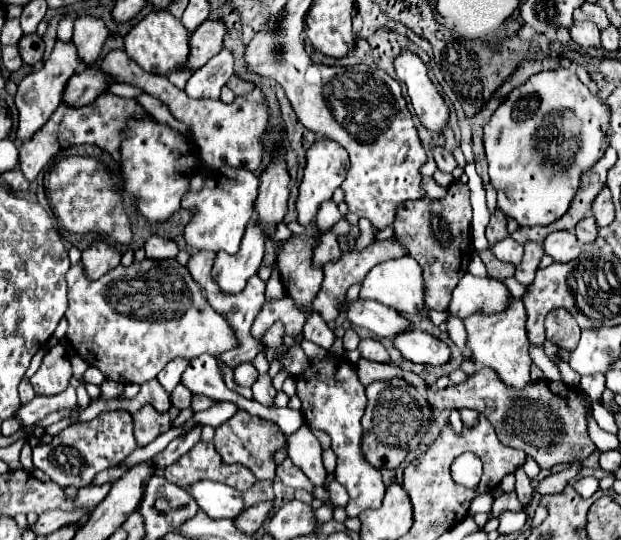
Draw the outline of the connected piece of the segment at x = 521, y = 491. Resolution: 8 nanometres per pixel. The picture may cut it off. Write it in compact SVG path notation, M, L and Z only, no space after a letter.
M519 467L515 471L515 477L517 477L517 485L515 485L515 491L517 491L517 497L519 501L527 507L531 497L533 497L533 487L531 487L531 479L527 477L527 473L523 471L523 467Z

